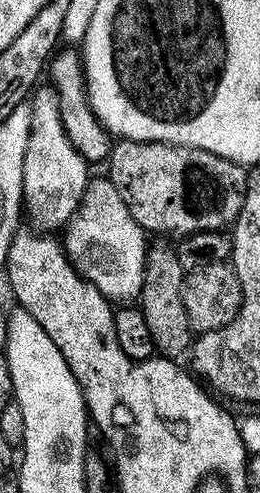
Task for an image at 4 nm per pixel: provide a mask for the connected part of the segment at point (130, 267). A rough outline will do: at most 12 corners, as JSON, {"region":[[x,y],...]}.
{"region":[[107,177],[62,231],[72,267],[109,301],[143,287],[149,240]]}

